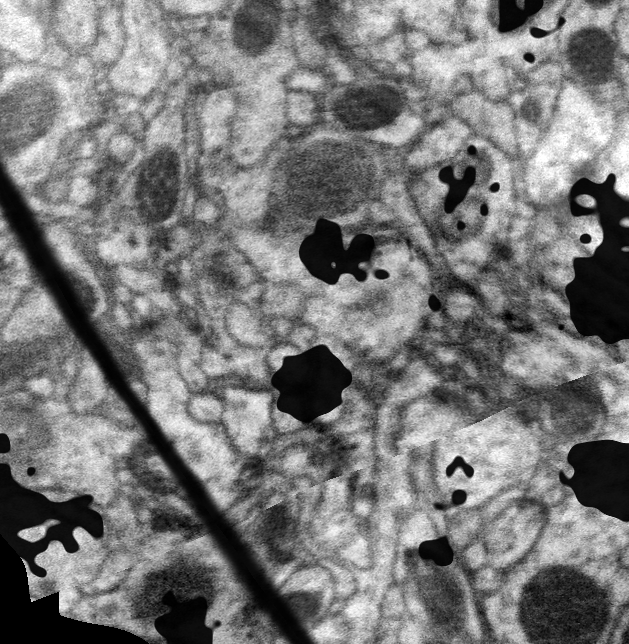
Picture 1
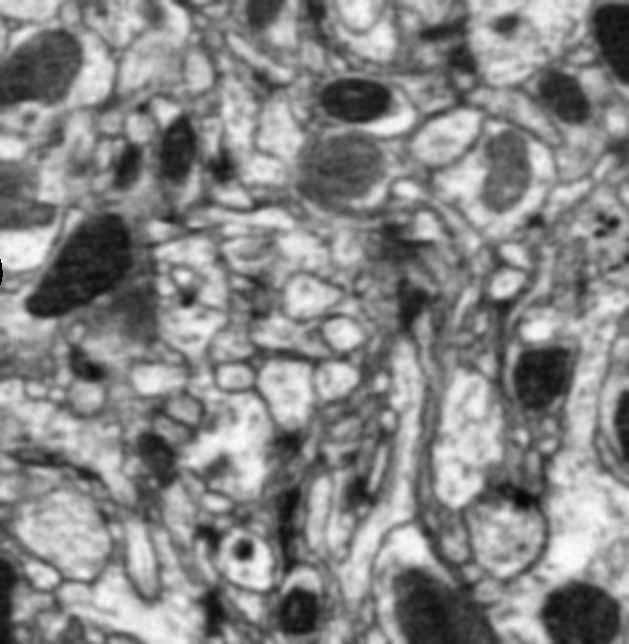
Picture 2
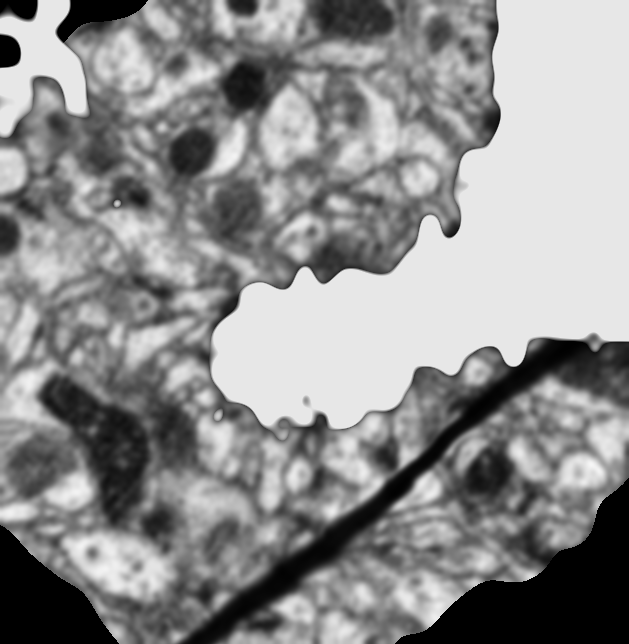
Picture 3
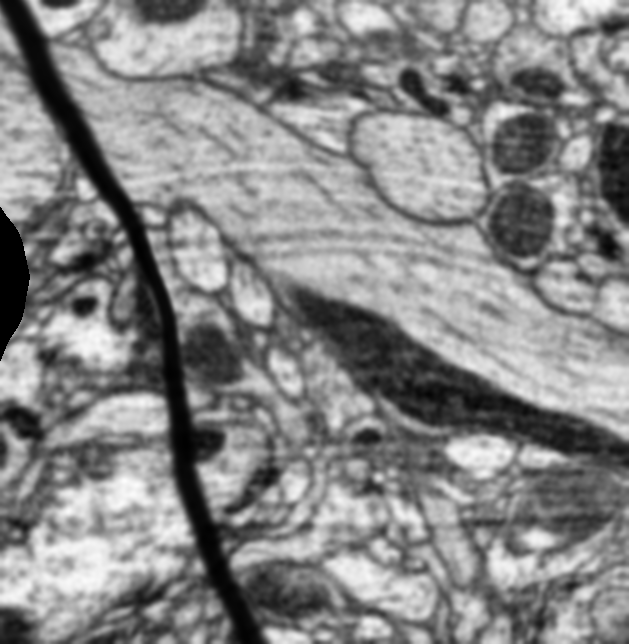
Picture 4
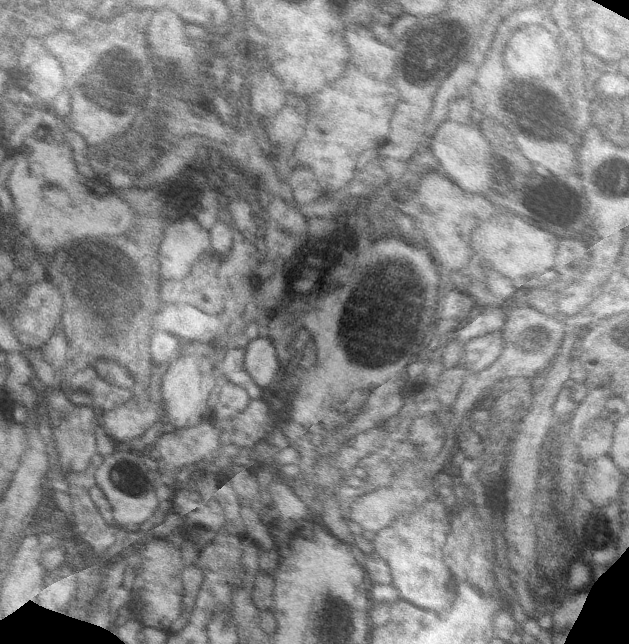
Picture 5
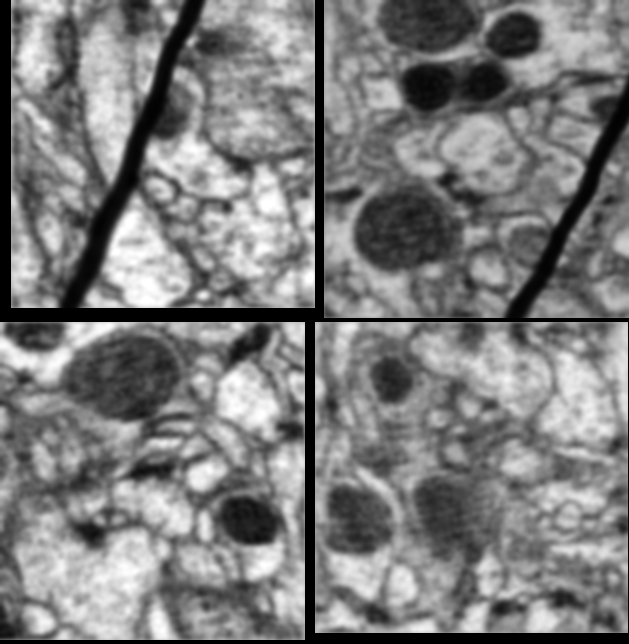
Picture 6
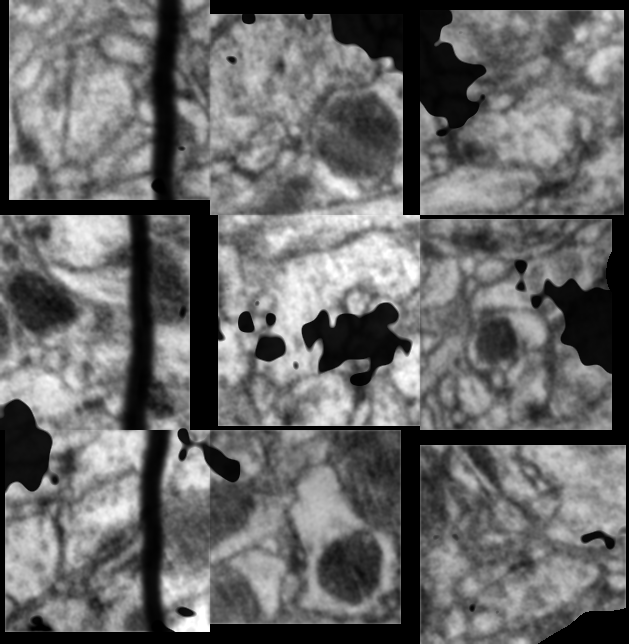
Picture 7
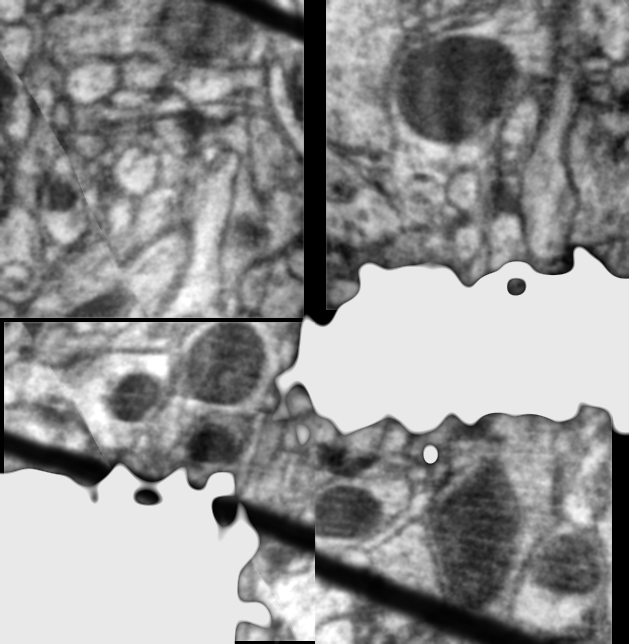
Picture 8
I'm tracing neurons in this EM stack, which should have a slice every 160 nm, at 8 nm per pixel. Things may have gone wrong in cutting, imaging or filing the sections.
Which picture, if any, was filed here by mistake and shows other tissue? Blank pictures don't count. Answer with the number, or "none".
4

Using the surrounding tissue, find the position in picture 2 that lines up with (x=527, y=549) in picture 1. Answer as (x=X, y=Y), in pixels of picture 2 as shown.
(x=533, y=557)

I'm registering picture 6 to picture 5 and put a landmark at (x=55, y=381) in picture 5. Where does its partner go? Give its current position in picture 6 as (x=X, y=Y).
(x=117, y=476)

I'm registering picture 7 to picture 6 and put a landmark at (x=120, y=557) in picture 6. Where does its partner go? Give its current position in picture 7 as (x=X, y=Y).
(x=564, y=465)

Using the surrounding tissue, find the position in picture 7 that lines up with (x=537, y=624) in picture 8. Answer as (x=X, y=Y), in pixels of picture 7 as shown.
(x=272, y=555)

